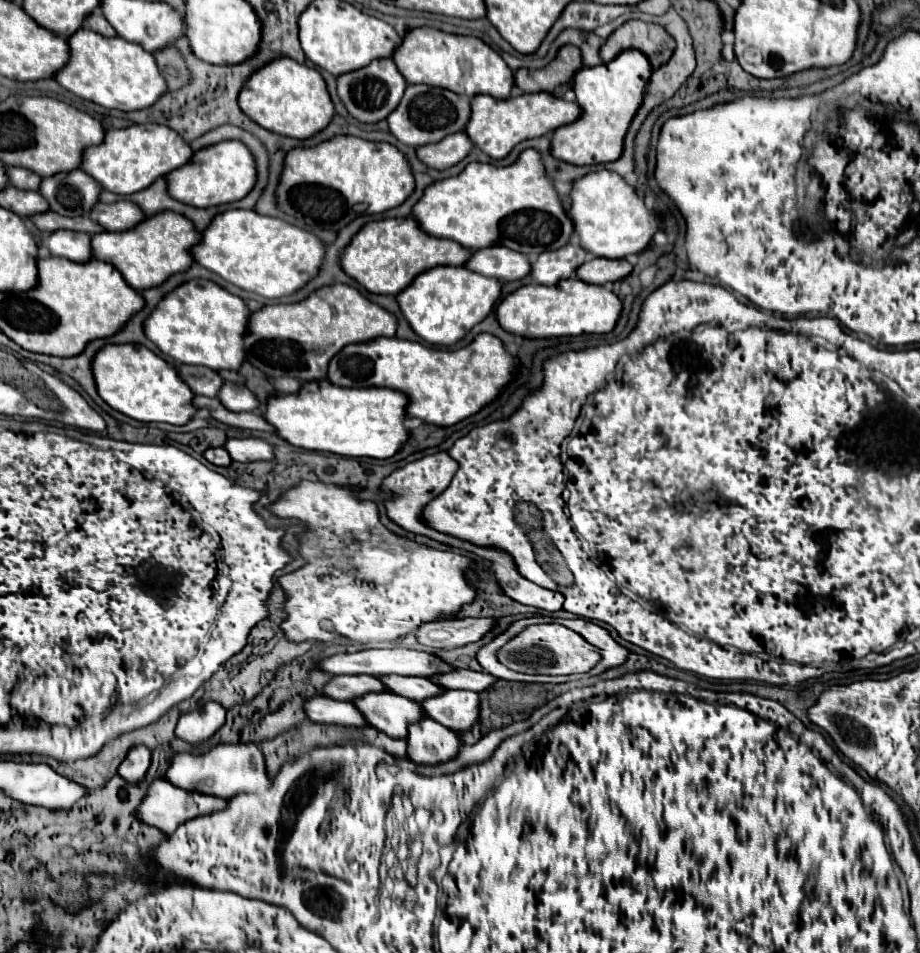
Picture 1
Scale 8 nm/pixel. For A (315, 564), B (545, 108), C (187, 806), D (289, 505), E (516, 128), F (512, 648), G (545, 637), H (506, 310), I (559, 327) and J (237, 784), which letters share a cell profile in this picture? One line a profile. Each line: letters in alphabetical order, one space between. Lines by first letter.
A D
B E
C
F G
H I
J

